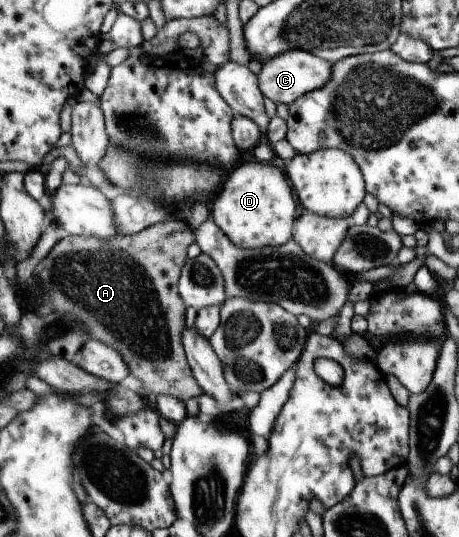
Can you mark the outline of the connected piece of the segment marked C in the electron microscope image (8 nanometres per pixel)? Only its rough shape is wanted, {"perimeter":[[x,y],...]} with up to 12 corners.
{"perimeter":[[293,49],[257,75],[264,97],[292,105],[324,87],[333,64]]}

